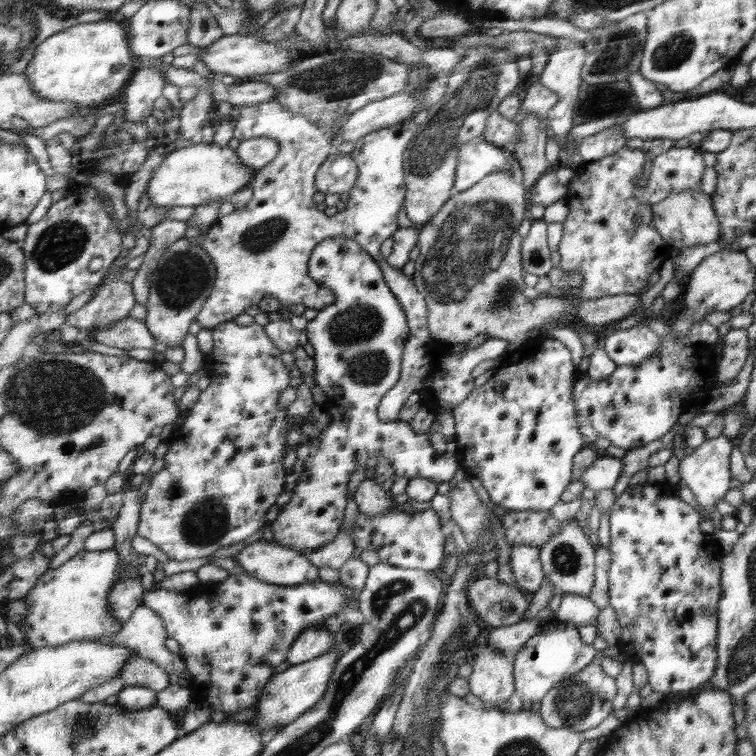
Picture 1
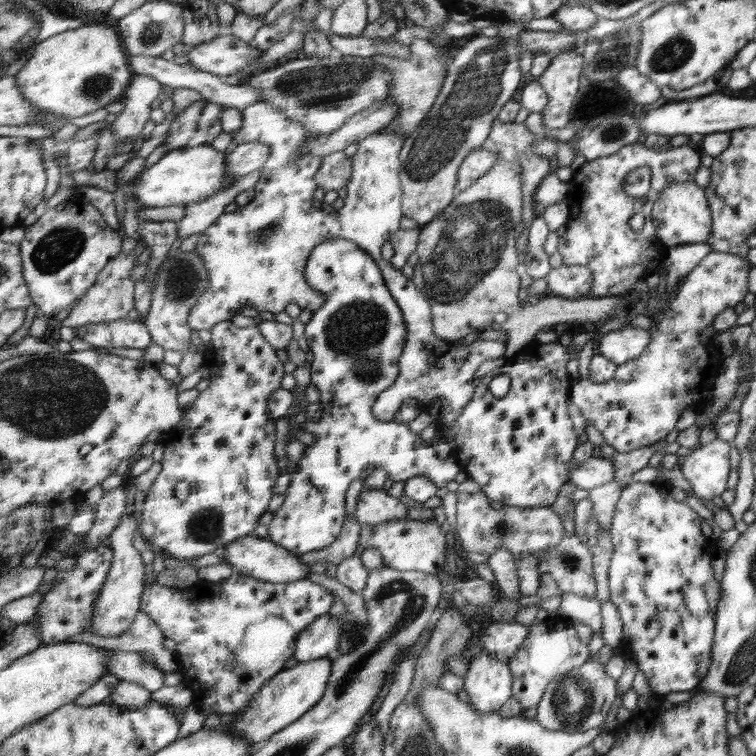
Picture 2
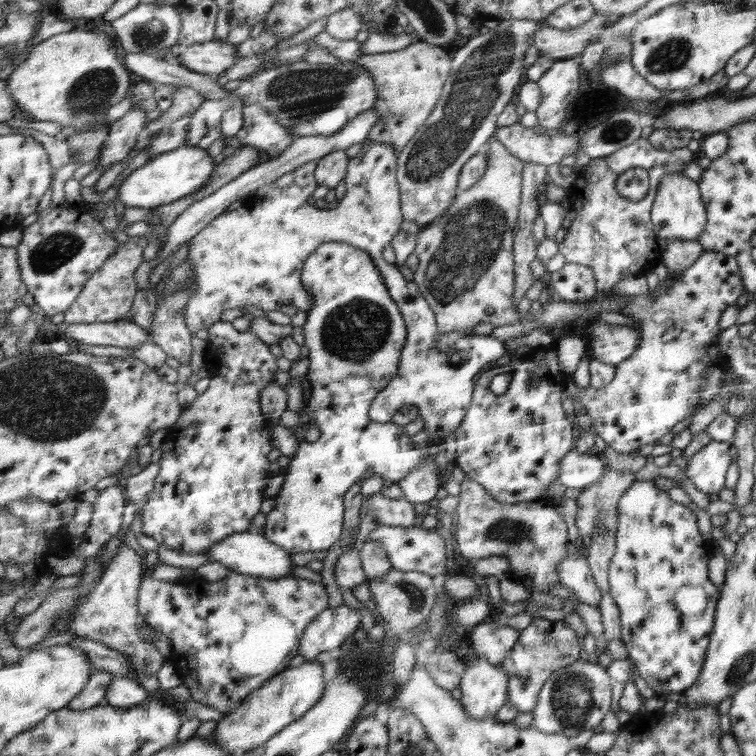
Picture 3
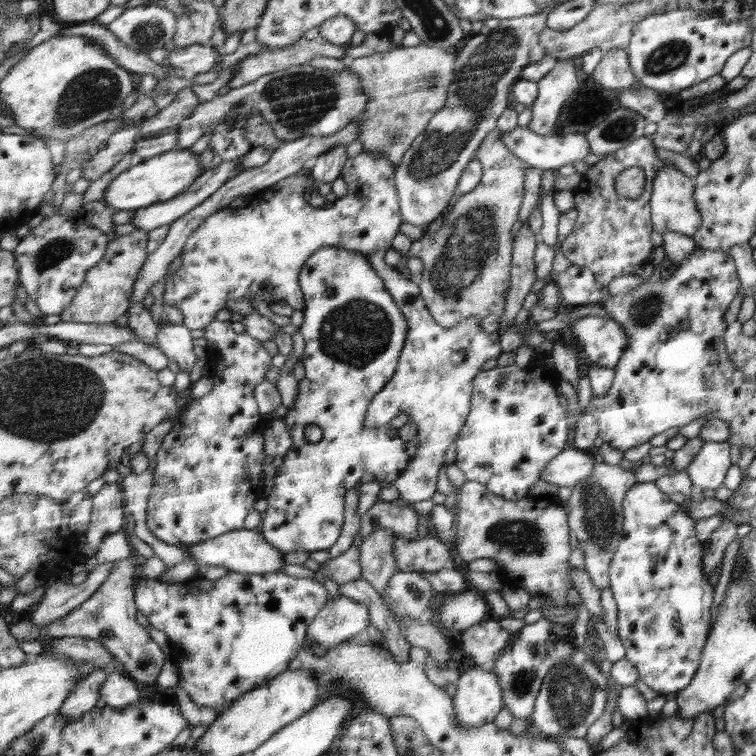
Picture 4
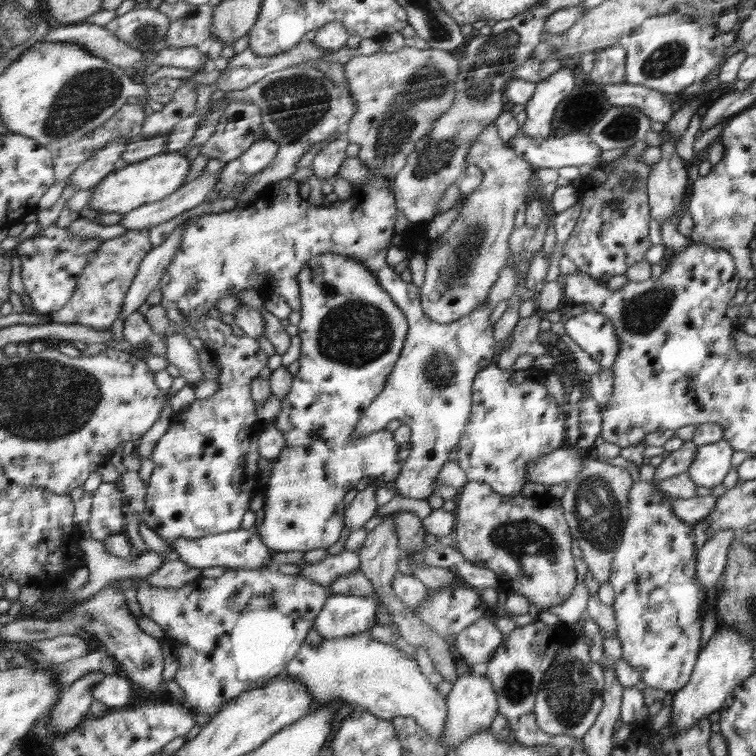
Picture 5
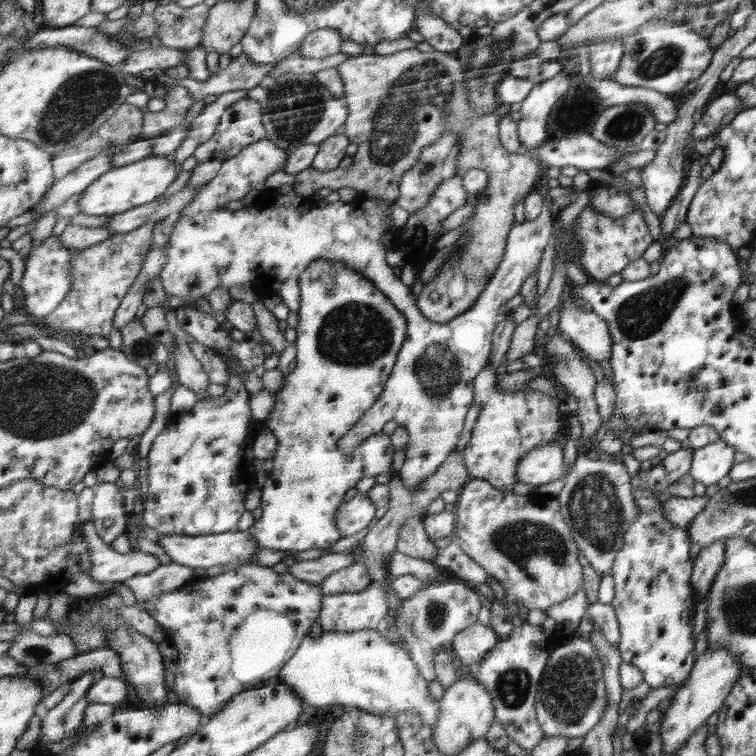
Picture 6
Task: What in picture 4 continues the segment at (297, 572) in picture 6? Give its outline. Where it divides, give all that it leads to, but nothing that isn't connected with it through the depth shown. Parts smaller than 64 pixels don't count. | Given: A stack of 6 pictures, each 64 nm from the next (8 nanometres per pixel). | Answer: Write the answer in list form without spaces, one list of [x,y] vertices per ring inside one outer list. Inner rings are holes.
[[[351,547],[346,553],[340,554],[337,558],[320,564],[314,574],[314,580],[322,582],[326,577],[330,577],[332,581],[339,585],[360,578],[362,571],[359,561],[359,549]]]

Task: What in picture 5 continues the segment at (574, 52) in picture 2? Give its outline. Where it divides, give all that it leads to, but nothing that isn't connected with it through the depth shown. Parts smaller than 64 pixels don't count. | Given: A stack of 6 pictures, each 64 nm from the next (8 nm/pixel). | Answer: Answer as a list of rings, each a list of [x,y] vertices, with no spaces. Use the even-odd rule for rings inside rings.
[[[561,66],[554,74],[536,84],[536,90],[525,104],[526,120],[519,130],[530,137],[545,139],[552,132],[556,106],[574,90],[576,78],[570,68]]]

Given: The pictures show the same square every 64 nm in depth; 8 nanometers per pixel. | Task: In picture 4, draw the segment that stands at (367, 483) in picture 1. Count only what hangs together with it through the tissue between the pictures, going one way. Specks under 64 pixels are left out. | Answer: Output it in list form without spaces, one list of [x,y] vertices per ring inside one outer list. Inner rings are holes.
[[[378,498],[374,505],[362,515],[360,536],[364,540],[374,530],[386,528],[398,535],[404,535],[406,539],[414,539],[419,518],[412,506],[397,506],[392,501],[382,501]]]

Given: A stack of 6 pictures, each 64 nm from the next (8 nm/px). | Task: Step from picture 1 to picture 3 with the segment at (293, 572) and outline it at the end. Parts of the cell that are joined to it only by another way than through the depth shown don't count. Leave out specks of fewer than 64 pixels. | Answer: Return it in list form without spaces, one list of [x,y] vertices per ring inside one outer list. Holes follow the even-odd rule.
[[[254,531],[232,534],[232,536],[216,542],[214,546],[211,546],[211,550],[204,554],[210,557],[210,562],[219,562],[231,571],[260,578],[272,578],[272,580],[293,576],[292,570],[295,566],[291,560],[292,554],[284,551],[276,543],[270,542],[264,534]]]

